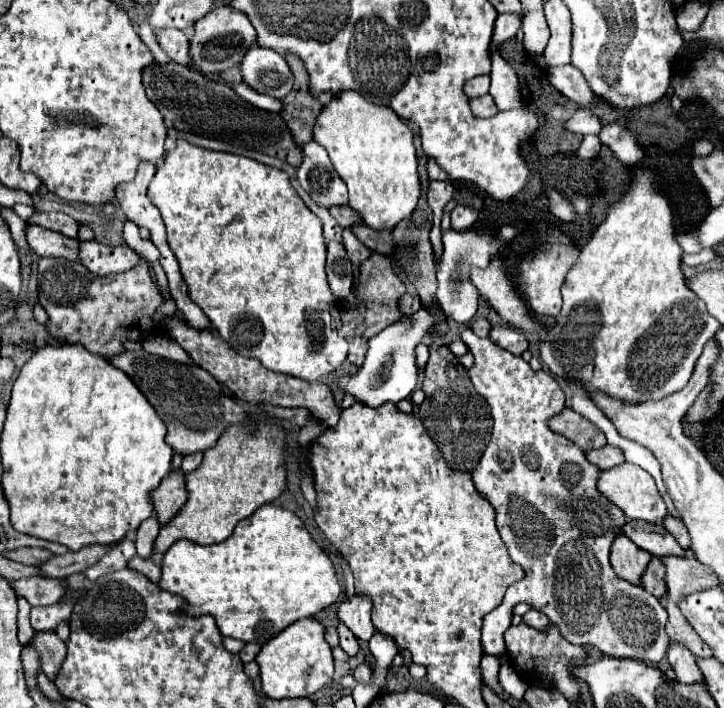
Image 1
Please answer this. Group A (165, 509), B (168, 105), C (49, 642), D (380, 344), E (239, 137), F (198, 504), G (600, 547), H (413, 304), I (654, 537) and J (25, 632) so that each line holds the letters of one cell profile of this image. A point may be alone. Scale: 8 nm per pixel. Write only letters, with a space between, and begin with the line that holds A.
A
B E
C
D
F
G
H
I
J

